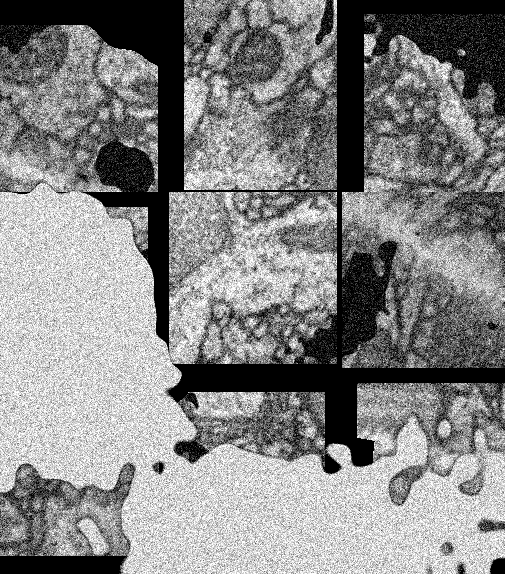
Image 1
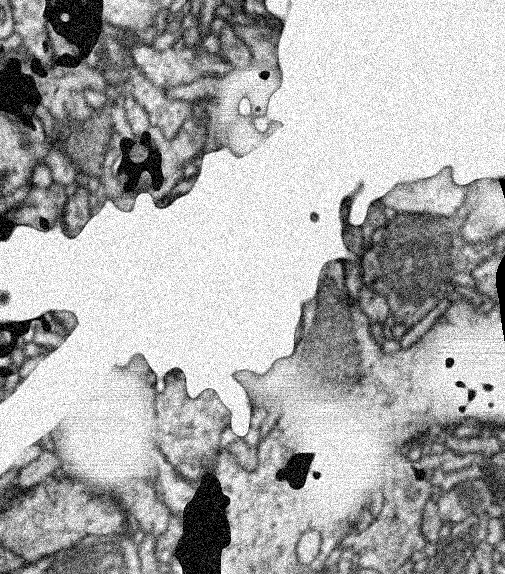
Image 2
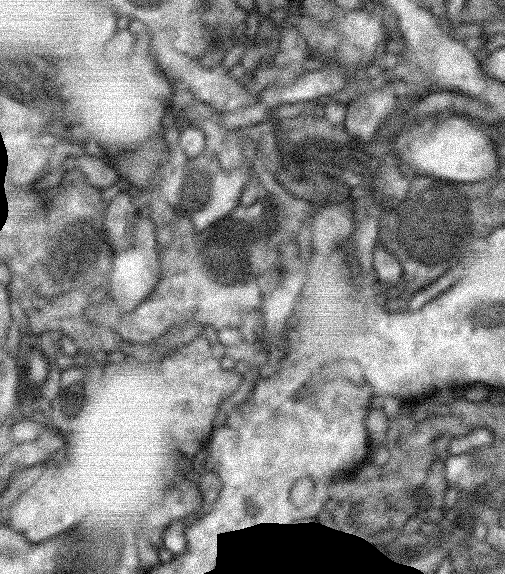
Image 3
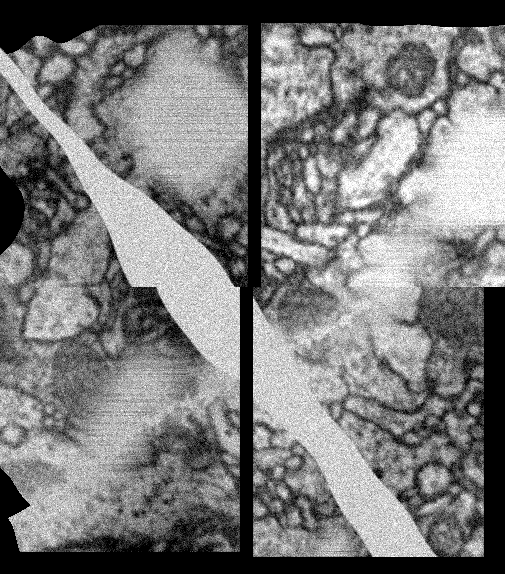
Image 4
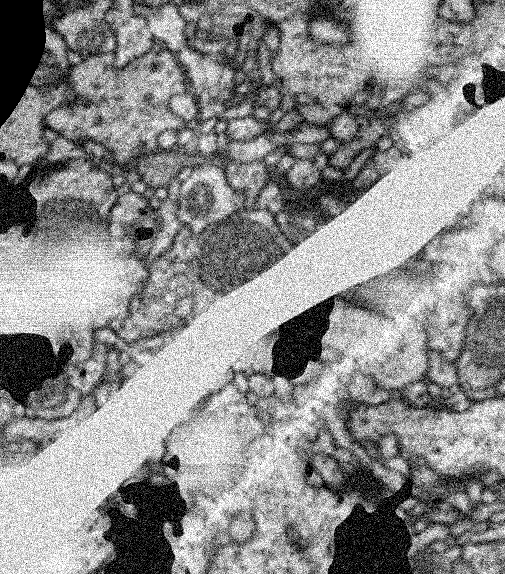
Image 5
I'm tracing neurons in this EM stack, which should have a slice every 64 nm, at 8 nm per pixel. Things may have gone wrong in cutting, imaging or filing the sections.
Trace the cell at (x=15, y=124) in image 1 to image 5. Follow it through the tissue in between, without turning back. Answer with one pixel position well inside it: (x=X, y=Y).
(x=185, y=106)

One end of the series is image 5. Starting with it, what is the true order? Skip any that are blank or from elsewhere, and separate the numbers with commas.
5, 4, 3, 2, 1

